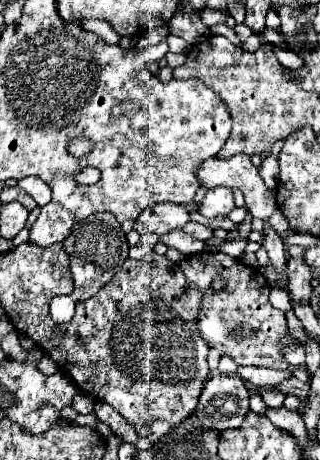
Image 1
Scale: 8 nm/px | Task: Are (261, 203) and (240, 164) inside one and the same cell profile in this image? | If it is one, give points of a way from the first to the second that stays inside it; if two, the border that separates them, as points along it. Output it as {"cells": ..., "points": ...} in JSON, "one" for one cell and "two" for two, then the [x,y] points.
{"cells":"one","points":[[258,189],[241,170]]}

